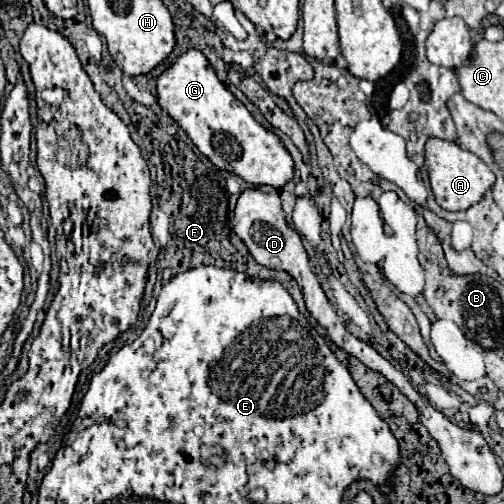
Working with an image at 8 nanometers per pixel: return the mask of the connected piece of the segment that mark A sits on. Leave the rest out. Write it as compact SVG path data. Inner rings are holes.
M430 137L426 141L426 171L436 203L446 211L462 211L472 207L494 185L494 173L480 157L462 149L458 143L444 141L438 137Z

